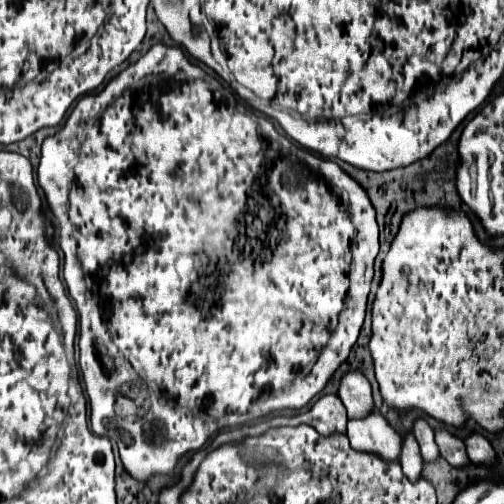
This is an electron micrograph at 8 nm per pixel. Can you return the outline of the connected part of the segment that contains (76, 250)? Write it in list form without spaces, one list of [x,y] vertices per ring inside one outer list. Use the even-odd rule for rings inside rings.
[[[156,43],[150,47],[148,53],[144,53],[136,63],[130,63],[124,71],[120,71],[116,77],[112,77],[105,88],[97,93],[87,94],[81,97],[75,107],[70,113],[70,117],[66,119],[64,127],[46,137],[44,143],[42,143],[42,155],[40,155],[40,165],[38,165],[38,185],[42,187],[44,191],[44,197],[46,197],[46,203],[48,203],[48,209],[52,211],[52,215],[58,219],[58,229],[60,229],[60,249],[64,251],[64,279],[66,279],[66,285],[68,285],[68,293],[70,297],[76,301],[76,309],[78,309],[78,315],[80,315],[80,339],[78,339],[78,347],[80,347],[80,369],[82,369],[82,377],[84,377],[84,383],[86,383],[86,393],[88,393],[88,399],[90,399],[90,407],[92,407],[92,413],[90,413],[90,423],[92,423],[92,431],[96,435],[106,435],[110,439],[114,439],[120,447],[120,459],[122,459],[122,465],[124,465],[124,471],[136,479],[138,483],[146,483],[150,477],[154,475],[172,475],[178,461],[186,455],[186,453],[194,453],[194,451],[200,451],[212,435],[216,435],[220,429],[224,427],[236,427],[236,425],[244,425],[248,421],[254,421],[254,419],[260,419],[260,417],[266,417],[274,411],[282,411],[282,409],[302,409],[306,407],[324,387],[326,383],[332,379],[334,371],[348,359],[350,355],[350,349],[352,345],[356,343],[361,327],[364,322],[364,315],[366,315],[366,301],[368,301],[368,293],[370,293],[370,283],[372,283],[372,275],[370,275],[370,263],[358,263],[358,267],[354,267],[354,247],[380,247],[378,243],[378,223],[376,223],[376,211],[370,203],[370,197],[366,193],[366,189],[356,181],[352,179],[346,171],[342,171],[336,163],[332,161],[324,161],[320,159],[318,155],[310,153],[308,149],[304,147],[298,147],[298,145],[288,145],[284,143],[284,139],[274,139],[278,141],[272,143],[270,137],[264,137],[262,133],[258,133],[258,121],[250,119],[248,113],[244,113],[248,107],[244,107],[242,103],[238,103],[238,99],[234,97],[234,93],[230,93],[228,89],[224,89],[222,85],[214,85],[210,81],[212,77],[202,71],[198,65],[194,65],[180,47],[168,47],[168,45],[162,45],[162,43]],[[350,239],[354,239],[354,245],[352,245],[352,269],[350,269]]]

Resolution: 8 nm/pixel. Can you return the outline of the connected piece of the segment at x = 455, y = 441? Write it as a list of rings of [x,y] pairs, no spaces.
[[[436,431],[436,443],[440,447],[442,459],[446,459],[452,467],[468,467],[470,459],[466,455],[466,445],[458,437],[448,431]]]

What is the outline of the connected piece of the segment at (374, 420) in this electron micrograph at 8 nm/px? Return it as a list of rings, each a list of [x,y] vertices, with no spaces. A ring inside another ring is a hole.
[[[374,411],[366,419],[348,421],[348,439],[356,451],[378,455],[386,461],[398,461],[402,451],[400,435],[386,423],[386,419]]]

